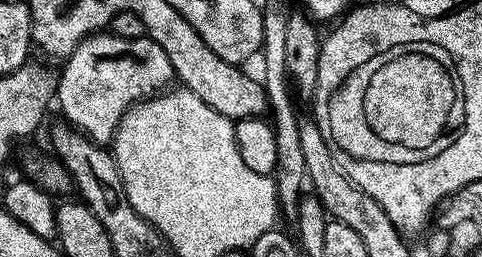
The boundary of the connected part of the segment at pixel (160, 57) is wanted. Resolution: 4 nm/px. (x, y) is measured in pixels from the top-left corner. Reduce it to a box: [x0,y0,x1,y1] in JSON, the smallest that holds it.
[55,32,175,144]

